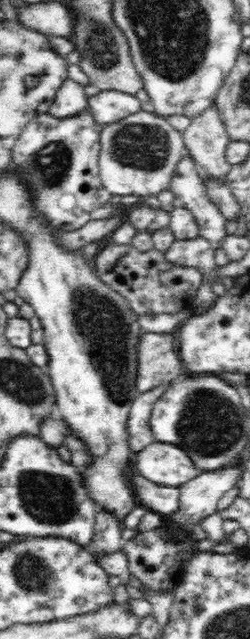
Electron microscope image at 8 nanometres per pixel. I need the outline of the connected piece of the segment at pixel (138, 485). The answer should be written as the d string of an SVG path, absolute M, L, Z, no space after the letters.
M135 474L131 480L132 486L134 486L136 496L138 496L141 506L146 506L152 511L158 511L165 517L179 514L180 510L182 510L179 487L156 484L146 478L143 478L140 474Z

